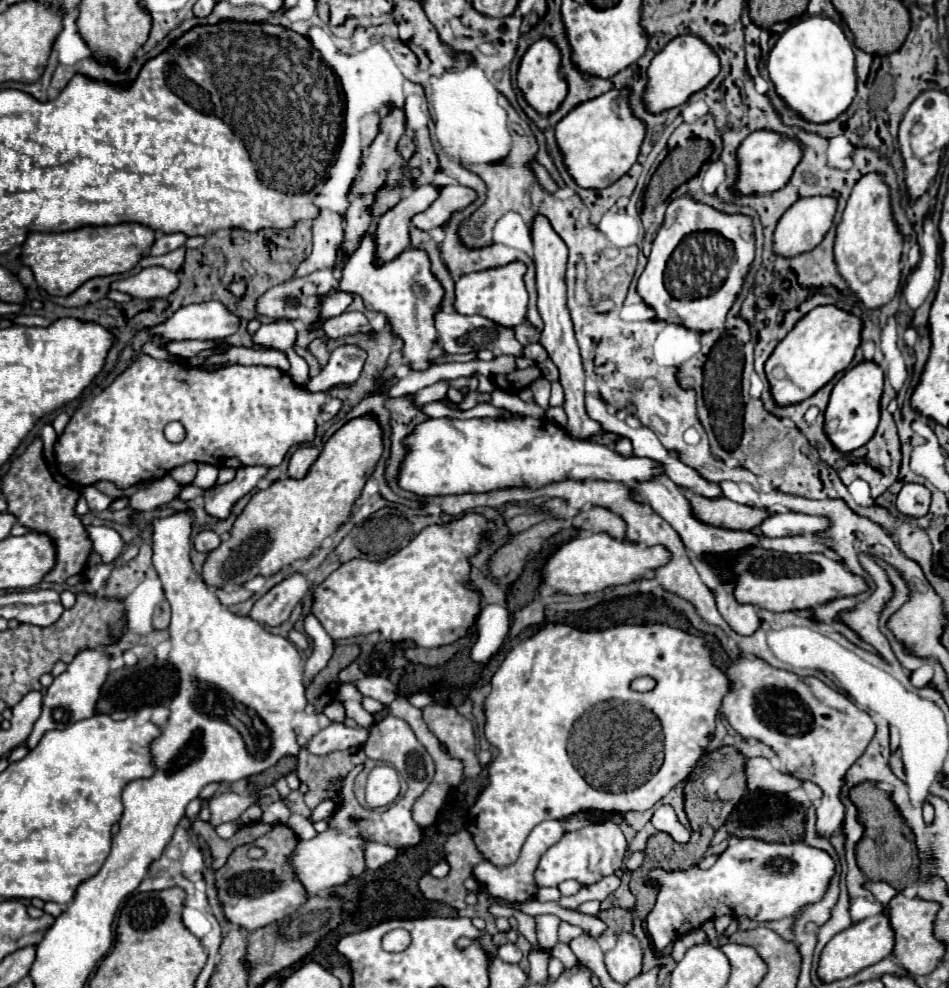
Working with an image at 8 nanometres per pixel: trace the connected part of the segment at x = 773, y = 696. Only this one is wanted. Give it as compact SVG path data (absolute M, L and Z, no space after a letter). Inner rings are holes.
M740 656L740 662L732 664L726 674L732 684L720 710L726 714L730 726L742 736L756 738L774 748L782 772L810 780L822 788L824 798L818 806L816 828L822 836L832 836L844 822L842 788L846 784L846 772L864 754L876 732L870 714L856 708L844 694L818 678L800 678L760 658L748 660Z

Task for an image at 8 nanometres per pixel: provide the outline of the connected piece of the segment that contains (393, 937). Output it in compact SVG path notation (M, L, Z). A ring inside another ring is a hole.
M398 928L398 930L388 932L388 934L382 938L382 946L384 946L384 950L388 950L388 952L402 952L402 950L406 950L406 948L410 946L410 940L412 940L410 932Z

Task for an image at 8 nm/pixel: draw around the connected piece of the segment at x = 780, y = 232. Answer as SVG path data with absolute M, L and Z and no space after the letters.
M810 196L798 200L796 204L792 204L792 208L784 212L784 216L776 226L774 252L780 256L796 256L812 250L814 246L820 244L820 240L824 240L826 232L834 222L834 214L836 214L836 200L832 200L832 196Z

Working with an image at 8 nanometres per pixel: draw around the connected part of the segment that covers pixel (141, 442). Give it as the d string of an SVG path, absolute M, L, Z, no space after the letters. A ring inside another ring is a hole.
M140 354L134 358L132 366L124 370L108 388L104 388L88 406L74 412L54 448L56 468L76 486L90 486L98 480L110 480L116 486L126 488L144 480L158 480L172 468L186 462L206 462L218 468L242 468L256 464L278 466L292 446L314 438L316 418L326 400L326 392L310 394L278 368L226 366L210 372L190 368L184 360L180 364L162 362ZM172 420L186 426L186 438L180 444L170 444L164 436L164 426Z

